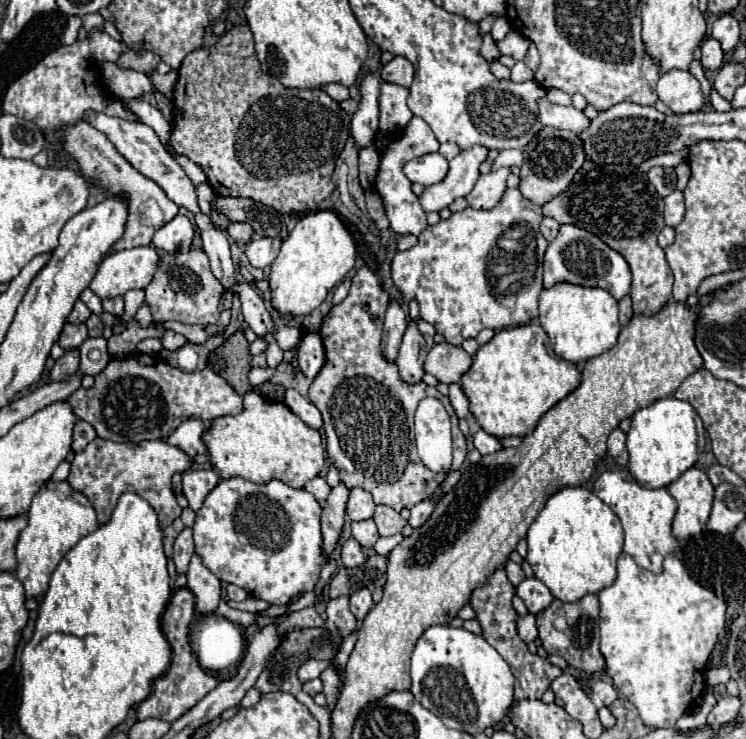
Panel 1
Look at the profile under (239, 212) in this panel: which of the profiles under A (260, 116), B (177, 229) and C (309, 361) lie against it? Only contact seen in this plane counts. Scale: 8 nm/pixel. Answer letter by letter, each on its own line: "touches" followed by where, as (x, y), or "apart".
A: touches (250, 199)
B: apart
C: apart

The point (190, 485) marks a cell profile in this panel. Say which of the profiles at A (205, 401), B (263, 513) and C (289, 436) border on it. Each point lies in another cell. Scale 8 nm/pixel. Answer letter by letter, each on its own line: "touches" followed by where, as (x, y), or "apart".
A: apart
B: touches (208, 494)
C: touches (218, 472)

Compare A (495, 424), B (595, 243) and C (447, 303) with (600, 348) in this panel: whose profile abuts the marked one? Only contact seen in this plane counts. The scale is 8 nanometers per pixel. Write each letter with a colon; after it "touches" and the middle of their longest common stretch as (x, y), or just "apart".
A: touches (553, 350)
B: touches (584, 286)
C: touches (537, 305)

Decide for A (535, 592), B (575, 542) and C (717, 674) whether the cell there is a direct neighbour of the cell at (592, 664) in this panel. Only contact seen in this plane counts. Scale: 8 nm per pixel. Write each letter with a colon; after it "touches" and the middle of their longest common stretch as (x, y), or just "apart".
A: touches (546, 608)
B: touches (577, 599)
C: apart

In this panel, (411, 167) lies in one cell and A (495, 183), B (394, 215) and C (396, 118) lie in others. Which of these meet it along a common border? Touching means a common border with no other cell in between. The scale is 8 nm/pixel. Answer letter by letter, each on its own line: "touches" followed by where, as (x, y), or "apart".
A: apart
B: touches (413, 159)
C: apart

